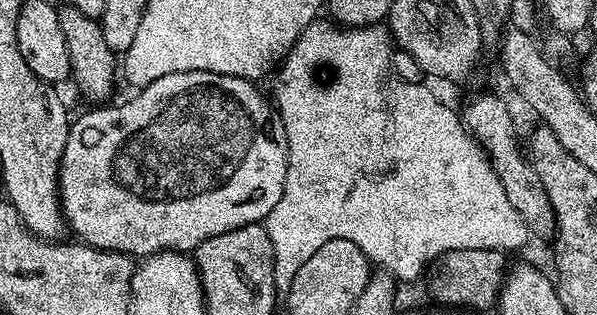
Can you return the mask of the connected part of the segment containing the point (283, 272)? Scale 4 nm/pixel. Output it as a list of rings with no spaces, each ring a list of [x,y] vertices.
[[[318,19],[313,21],[299,35],[299,39],[295,39],[295,43],[289,49],[289,54],[280,62],[279,68],[276,70],[277,78],[273,81],[273,97],[271,93],[271,101],[275,106],[276,116],[281,118],[283,123],[283,131],[287,135],[287,183],[283,187],[283,195],[279,195],[279,203],[275,203],[272,211],[265,216],[264,226],[267,235],[271,235],[271,243],[273,244],[273,270],[275,271],[275,283],[277,284],[278,294],[288,294],[289,285],[295,279],[295,271],[299,271],[299,267],[303,267],[303,263],[307,263],[307,259],[311,259],[311,255],[315,255],[315,251],[319,251],[319,247],[323,247],[323,243],[327,243],[331,239],[351,239],[351,243],[355,243],[355,247],[359,247],[359,251],[363,251],[363,255],[369,257],[370,262],[374,266],[380,267],[384,272],[390,273],[398,282],[417,281],[426,276],[427,270],[432,266],[433,262],[439,257],[444,257],[450,251],[463,251],[464,249],[499,249],[502,251],[510,251],[509,249],[521,249],[528,241],[531,241],[529,228],[523,223],[523,219],[519,215],[519,211],[515,211],[515,207],[511,207],[511,199],[507,199],[507,191],[503,191],[503,183],[499,179],[499,175],[493,170],[492,163],[489,162],[489,154],[482,149],[468,129],[465,128],[462,118],[449,105],[444,105],[425,83],[407,83],[403,79],[399,79],[393,73],[393,54],[395,52],[395,42],[386,26],[366,25],[364,29],[355,29],[342,27],[329,19]]]

